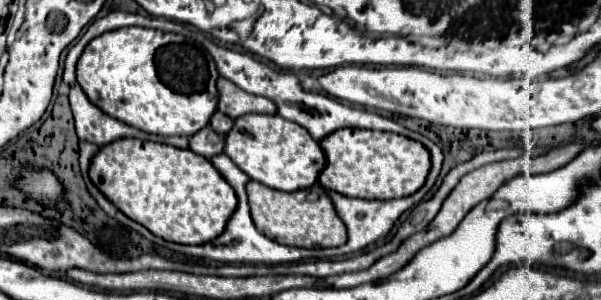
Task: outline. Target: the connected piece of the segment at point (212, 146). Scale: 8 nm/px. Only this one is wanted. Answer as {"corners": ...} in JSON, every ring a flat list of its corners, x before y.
{"corners":[[205,127,203,131,197,131,193,137,189,137,189,149,201,157,211,159,213,155,223,153,223,135,217,135,211,127]]}

